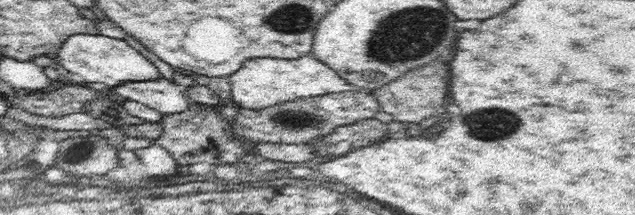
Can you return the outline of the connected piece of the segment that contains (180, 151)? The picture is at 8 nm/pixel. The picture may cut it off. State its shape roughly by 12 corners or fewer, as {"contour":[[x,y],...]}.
{"contour":[[213,106],[164,115],[154,143],[177,165],[236,165],[248,145]]}

